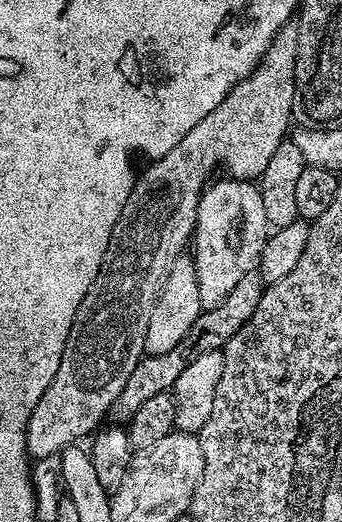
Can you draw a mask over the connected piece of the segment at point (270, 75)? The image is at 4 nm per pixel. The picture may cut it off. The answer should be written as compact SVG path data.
M290 21L286 26L281 27L280 32L272 38L270 49L266 49L266 53L260 58L260 64L246 78L238 81L238 85L234 85L230 89L230 93L226 93L222 105L218 105L218 109L214 109L214 113L206 113L206 117L202 117L202 121L198 121L198 125L194 125L194 129L190 129L190 133L186 133L186 137L182 137L182 141L178 141L178 145L174 145L174 149L170 149L170 153L166 153L162 158L149 162L147 164L148 168L145 171L141 170L139 172L136 184L132 187L130 197L126 201L126 205L122 209L122 213L118 217L114 229L110 233L106 257L102 261L98 277L94 281L94 285L90 285L90 289L82 301L82 305L78 305L78 313L74 317L74 325L70 329L70 337L66 341L66 349L62 353L62 361L58 365L58 373L54 373L54 381L50 385L50 389L46 389L46 393L40 398L38 405L34 405L32 416L28 422L28 428L24 431L26 433L26 449L33 460L50 457L51 455L60 455L63 452L63 447L68 447L71 443L78 442L83 435L85 437L91 436L101 426L100 418L103 420L107 416L114 397L118 397L118 393L122 393L122 385L126 385L126 380L129 379L130 373L134 373L134 365L138 365L138 361L145 354L144 342L146 341L146 329L150 325L152 306L160 300L160 291L164 287L164 282L170 273L170 269L174 265L174 261L181 258L189 246L196 228L196 209L198 207L198 201L200 200L200 192L204 190L210 179L208 174L215 167L225 167L228 170L225 172L231 178L246 179L249 181L259 180L260 174L264 172L266 165L270 162L270 157L274 157L274 149L278 149L278 145L285 142L286 136L290 131L288 123L291 124L293 122L294 73L296 72L297 57L298 29L296 28L296 23Z

